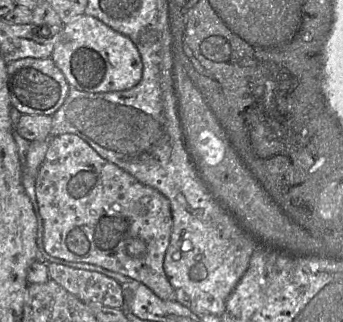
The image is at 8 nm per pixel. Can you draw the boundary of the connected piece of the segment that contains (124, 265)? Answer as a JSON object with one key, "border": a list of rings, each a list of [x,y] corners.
{"border":[[[71,133],[49,138],[35,192],[48,254],[101,266],[142,283],[162,300],[175,300],[164,270],[173,219],[170,202],[161,192],[105,160]]]}

